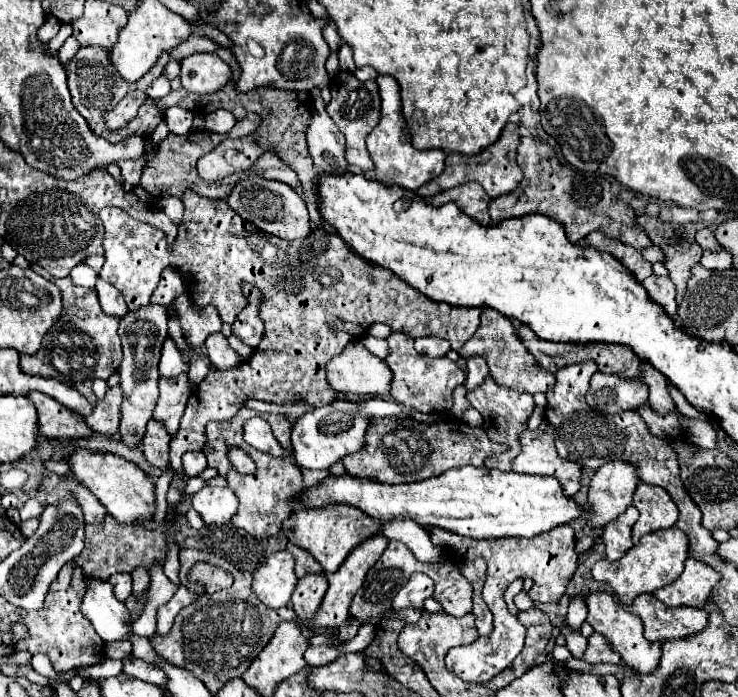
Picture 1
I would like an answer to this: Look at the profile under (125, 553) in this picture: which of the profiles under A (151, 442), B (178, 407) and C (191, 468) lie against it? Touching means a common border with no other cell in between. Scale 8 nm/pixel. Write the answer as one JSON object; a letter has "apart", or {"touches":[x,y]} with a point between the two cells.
{"A":"apart","B":"apart","C":"apart"}

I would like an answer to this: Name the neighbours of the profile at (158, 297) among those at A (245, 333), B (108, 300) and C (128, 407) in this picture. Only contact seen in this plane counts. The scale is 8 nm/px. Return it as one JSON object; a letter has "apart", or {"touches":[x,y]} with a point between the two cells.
{"A":"apart","B":"apart","C":{"touches":[158,304]}}

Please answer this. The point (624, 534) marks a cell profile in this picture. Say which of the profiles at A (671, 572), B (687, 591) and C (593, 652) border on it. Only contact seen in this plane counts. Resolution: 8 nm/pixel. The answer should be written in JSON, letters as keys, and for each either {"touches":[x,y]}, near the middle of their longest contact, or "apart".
{"A":{"touches":[621,556]},"B":"apart","C":"apart"}

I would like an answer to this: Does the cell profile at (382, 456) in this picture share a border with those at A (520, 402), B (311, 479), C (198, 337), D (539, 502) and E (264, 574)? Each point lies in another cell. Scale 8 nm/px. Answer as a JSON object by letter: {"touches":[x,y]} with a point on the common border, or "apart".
{"A":{"touches":[486,434]},"B":"apart","C":"apart","D":{"touches":[417,480]},"E":"apart"}

